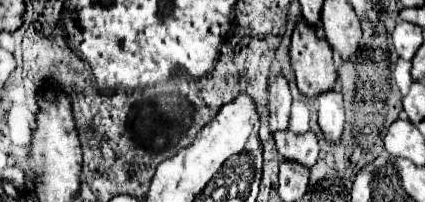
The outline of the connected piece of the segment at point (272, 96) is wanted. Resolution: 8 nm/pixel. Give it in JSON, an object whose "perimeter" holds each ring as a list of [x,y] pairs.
{"perimeter":[[[276,74],[274,82],[268,84],[268,102],[270,102],[270,130],[284,130],[290,118],[290,88],[284,74]]]}

